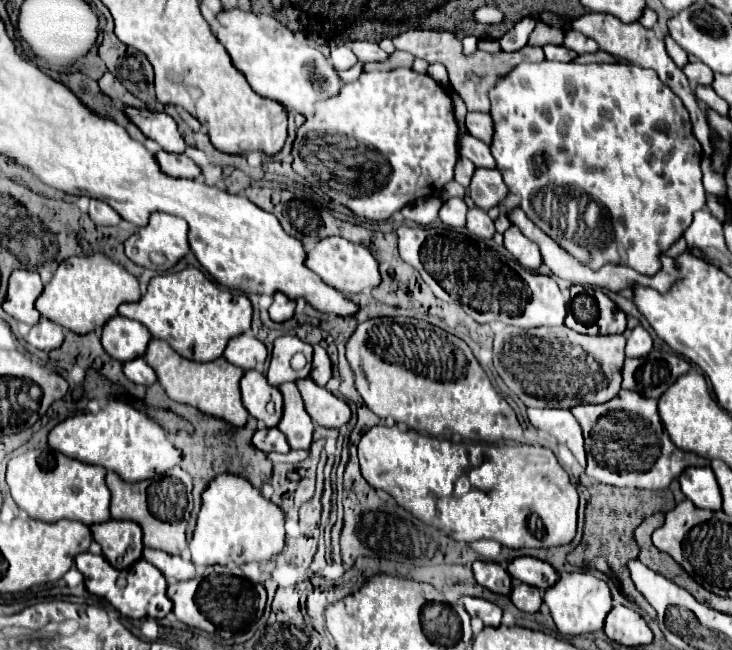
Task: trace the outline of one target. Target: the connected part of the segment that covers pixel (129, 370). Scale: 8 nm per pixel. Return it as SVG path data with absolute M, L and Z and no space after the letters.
M136 358L124 364L124 374L128 380L132 380L134 384L142 384L142 386L152 386L156 382L156 372L146 364L144 358Z

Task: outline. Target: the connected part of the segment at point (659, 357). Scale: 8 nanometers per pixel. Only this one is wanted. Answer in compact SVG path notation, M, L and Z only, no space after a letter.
M652 350L644 358L626 358L622 368L622 388L640 392L648 398L660 398L660 394L688 370L690 364L682 356Z

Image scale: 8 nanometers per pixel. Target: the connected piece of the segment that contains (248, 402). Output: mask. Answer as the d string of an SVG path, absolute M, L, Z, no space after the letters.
M256 370L244 372L244 376L240 380L240 390L242 390L244 408L250 412L250 416L260 420L268 428L272 428L280 422L282 394L278 392L278 388L268 384L264 374L260 374Z

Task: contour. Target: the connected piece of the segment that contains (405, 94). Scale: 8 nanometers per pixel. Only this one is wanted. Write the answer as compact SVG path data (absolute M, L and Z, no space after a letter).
M412 68L360 74L358 80L344 84L338 96L316 104L316 114L296 132L292 156L292 168L334 202L344 204L362 218L388 220L390 214L404 208L404 204L440 194L454 178L458 160L458 124L450 94L428 74L418 74Z

